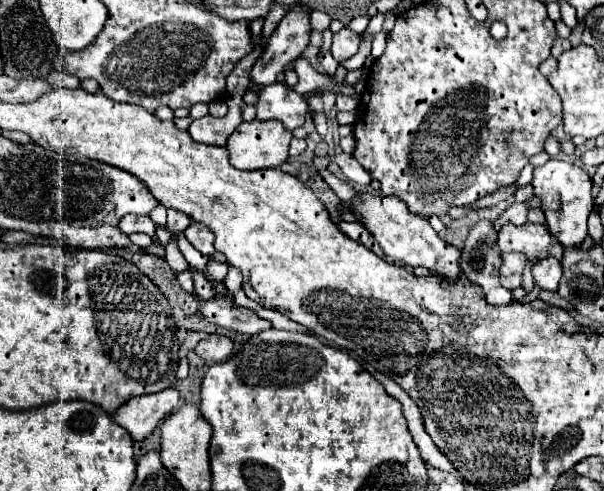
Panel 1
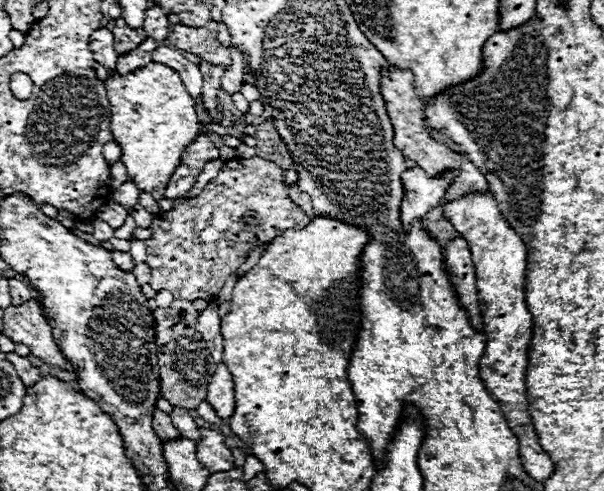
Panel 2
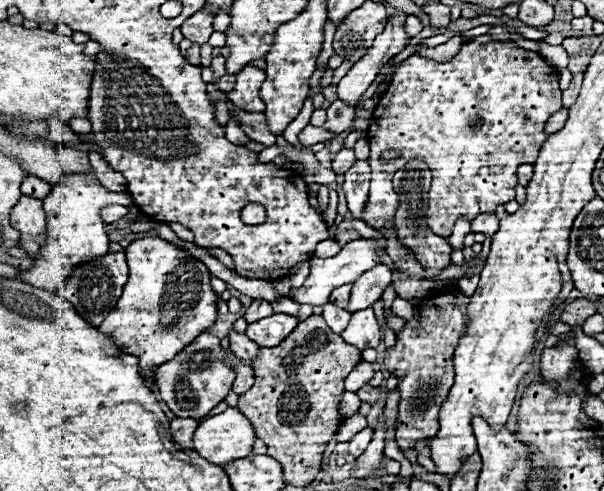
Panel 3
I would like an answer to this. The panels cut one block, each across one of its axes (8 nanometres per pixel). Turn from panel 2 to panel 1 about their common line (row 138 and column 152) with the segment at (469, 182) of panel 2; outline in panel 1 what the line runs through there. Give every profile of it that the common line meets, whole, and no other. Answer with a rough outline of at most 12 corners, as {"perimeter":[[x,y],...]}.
{"perimeter":[[176,388],[134,396],[110,416],[142,442],[178,408]]}

